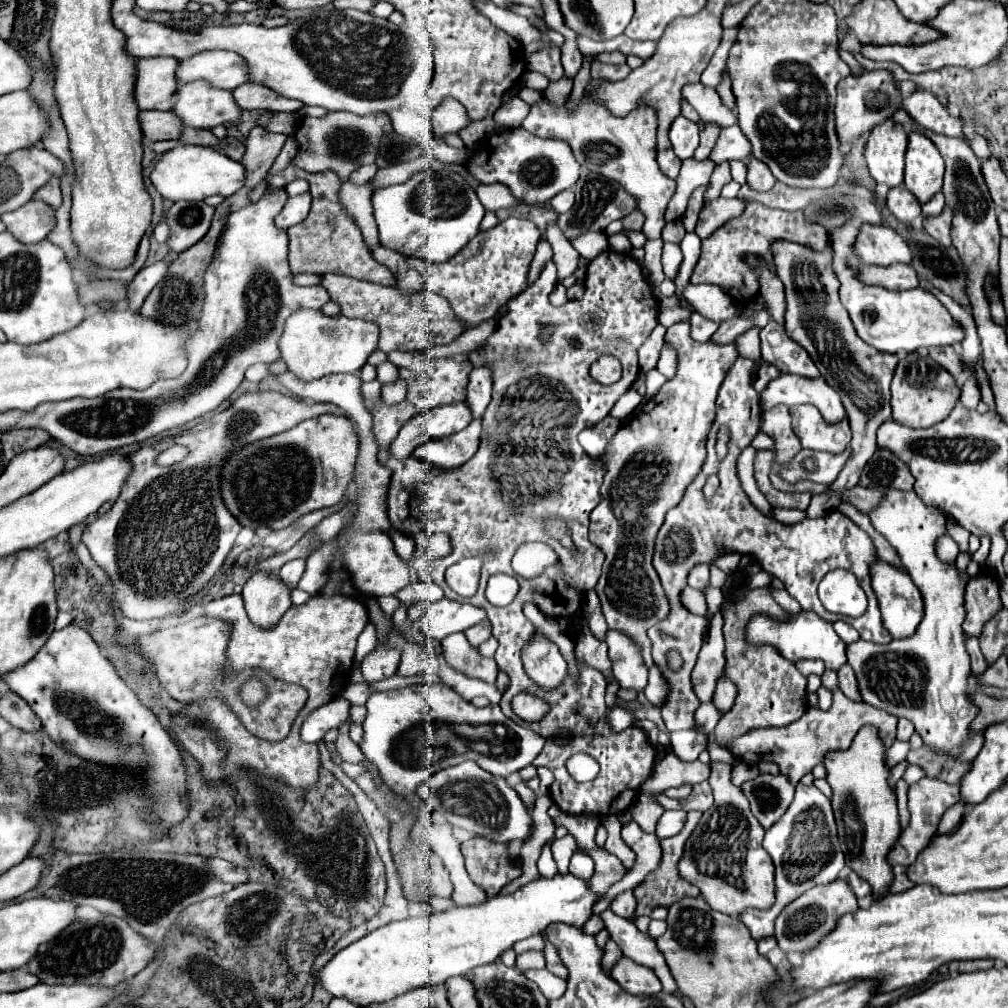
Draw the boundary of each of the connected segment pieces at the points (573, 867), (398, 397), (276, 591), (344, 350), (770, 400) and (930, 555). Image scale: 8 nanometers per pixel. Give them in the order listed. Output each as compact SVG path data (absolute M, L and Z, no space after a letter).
M576 852L570 860L570 874L582 878L582 880L588 880L592 874L594 874L594 862L590 856L582 854L582 852Z
M398 378L392 384L382 386L382 398L386 404L398 404L406 398L406 382L402 378Z
M256 572L242 590L248 618L262 630L274 628L286 610L292 606L290 588L276 576Z
M298 310L286 320L280 338L280 352L290 372L302 380L316 380L326 374L358 372L366 364L368 356L378 348L378 336L378 324L368 320L352 320L342 314L326 316L320 310Z
M780 374L762 392L764 410L768 410L776 404L798 406L798 404L806 404L806 402L816 406L826 420L844 420L846 418L846 410L838 398L838 392L834 392L834 388L830 388L824 382L824 378L810 380L804 376Z
M892 490L884 494L886 500L870 512L870 520L874 528L888 538L888 542L898 550L900 560L908 574L912 576L914 584L922 592L924 598L924 618L918 626L918 632L906 640L892 640L890 644L874 644L858 640L854 644L848 644L848 664L856 672L858 688L862 694L862 700L874 708L882 708L894 716L906 716L916 726L916 732L922 736L924 744L954 754L954 746L976 746L976 742L982 742L984 736L970 734L970 722L976 716L976 708L970 706L966 700L966 682L968 682L968 670L970 670L970 658L964 648L964 632L962 632L962 620L964 620L964 582L958 578L954 564L942 564L934 554L934 542L938 536L946 532L944 528L944 516L938 508L926 508L922 500L918 500L916 492L902 492Z

